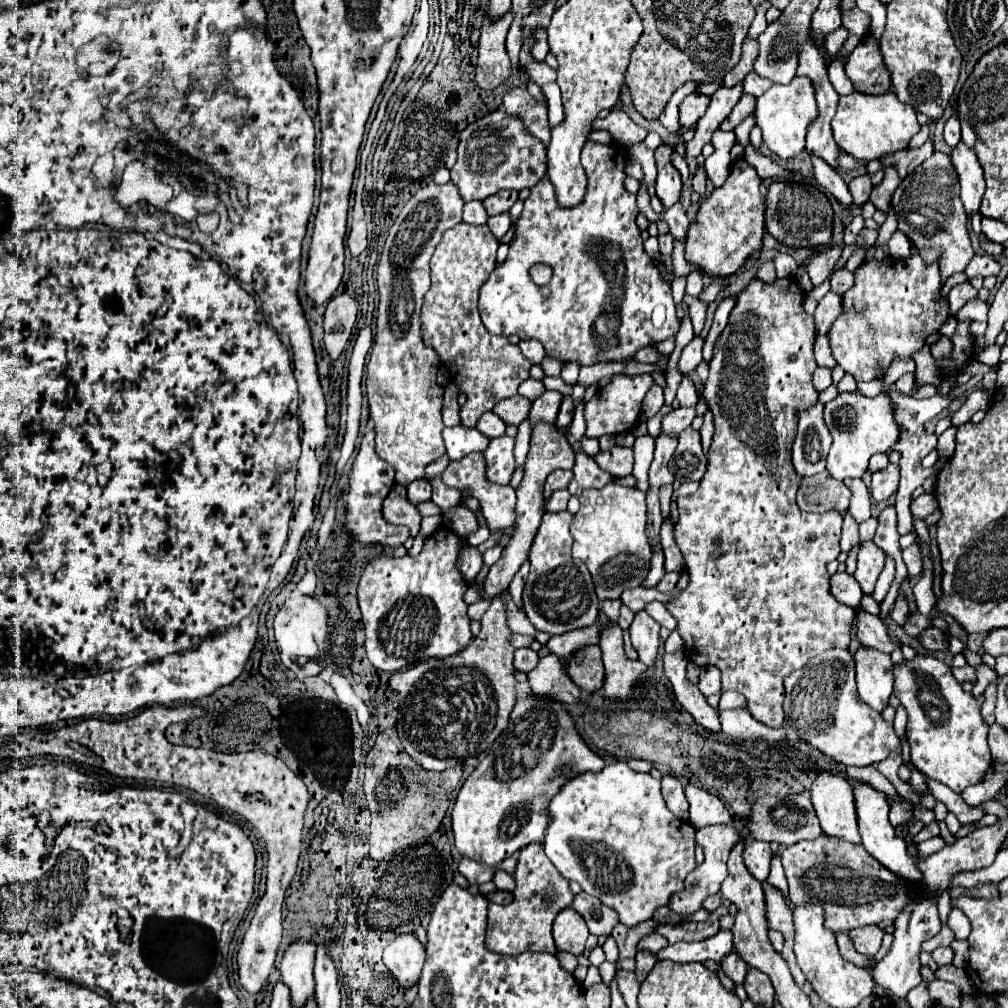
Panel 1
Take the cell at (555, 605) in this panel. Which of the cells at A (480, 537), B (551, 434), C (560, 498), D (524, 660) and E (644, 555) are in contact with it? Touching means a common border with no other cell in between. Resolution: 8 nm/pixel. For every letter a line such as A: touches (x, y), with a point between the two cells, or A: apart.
A: apart
B: touches (534, 535)
C: touches (556, 512)
D: apart
E: touches (582, 560)

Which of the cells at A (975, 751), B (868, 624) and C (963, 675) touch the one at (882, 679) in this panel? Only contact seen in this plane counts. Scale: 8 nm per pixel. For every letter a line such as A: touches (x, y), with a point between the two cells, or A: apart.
A: touches (893, 678)
B: touches (877, 649)
C: apart

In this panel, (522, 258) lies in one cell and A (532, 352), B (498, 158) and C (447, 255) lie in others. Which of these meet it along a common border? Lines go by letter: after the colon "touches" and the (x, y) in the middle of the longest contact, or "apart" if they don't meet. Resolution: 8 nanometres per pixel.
A: touches (539, 343)
B: touches (537, 182)
C: touches (479, 312)

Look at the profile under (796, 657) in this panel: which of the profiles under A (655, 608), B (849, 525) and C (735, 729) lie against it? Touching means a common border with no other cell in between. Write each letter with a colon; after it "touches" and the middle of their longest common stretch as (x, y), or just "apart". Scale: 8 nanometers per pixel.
A: touches (672, 616)
B: touches (840, 533)
C: touches (763, 722)

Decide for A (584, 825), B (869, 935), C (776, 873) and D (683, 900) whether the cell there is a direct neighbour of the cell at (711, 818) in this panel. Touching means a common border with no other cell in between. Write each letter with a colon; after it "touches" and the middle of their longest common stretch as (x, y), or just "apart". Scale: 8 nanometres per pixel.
A: touches (691, 825)
B: apart
C: apart
D: touches (711, 824)

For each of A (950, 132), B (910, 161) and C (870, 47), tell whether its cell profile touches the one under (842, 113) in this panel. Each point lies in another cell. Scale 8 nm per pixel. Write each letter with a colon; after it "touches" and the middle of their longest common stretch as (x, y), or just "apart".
A: apart
B: touches (894, 152)
C: touches (871, 94)

